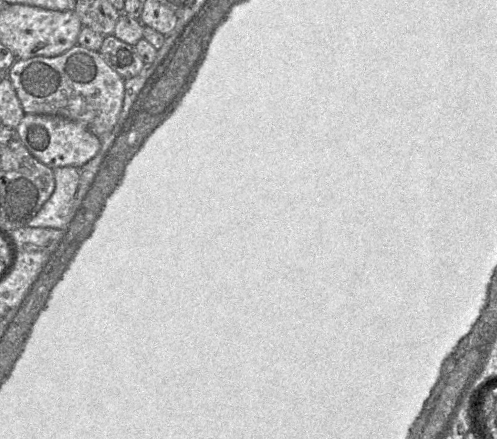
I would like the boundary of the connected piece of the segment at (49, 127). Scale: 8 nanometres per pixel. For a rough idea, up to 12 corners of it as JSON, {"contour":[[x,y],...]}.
{"contour":[[25,114],[16,131],[50,168],[82,165],[96,135],[61,116]]}

